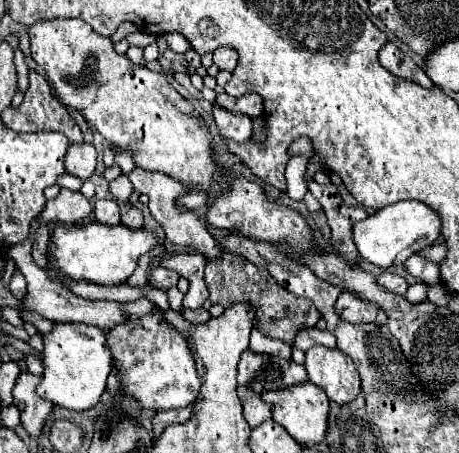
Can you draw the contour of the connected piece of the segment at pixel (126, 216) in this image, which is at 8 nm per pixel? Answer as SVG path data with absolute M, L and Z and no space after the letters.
M121 204L121 222L127 228L135 228L139 230L143 226L143 214L139 208L131 206L131 204Z

